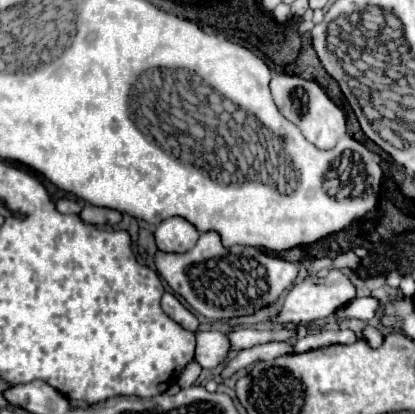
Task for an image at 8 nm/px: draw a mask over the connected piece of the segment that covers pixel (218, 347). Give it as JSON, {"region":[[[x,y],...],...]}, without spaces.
{"region":[[[196,332],[196,356],[194,360],[202,368],[216,368],[228,356],[230,344],[222,332]]]}

